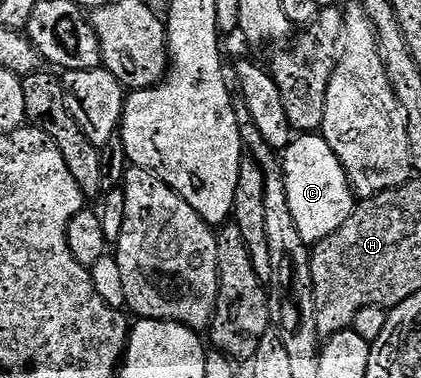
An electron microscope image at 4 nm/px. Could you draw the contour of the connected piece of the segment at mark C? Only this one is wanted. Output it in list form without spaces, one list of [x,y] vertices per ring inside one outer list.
[[[301,133],[282,151],[282,165],[286,180],[286,200],[290,200],[290,212],[302,240],[315,244],[326,240],[352,215],[358,199],[348,183],[344,166],[334,156],[334,148],[326,144],[323,133]]]

